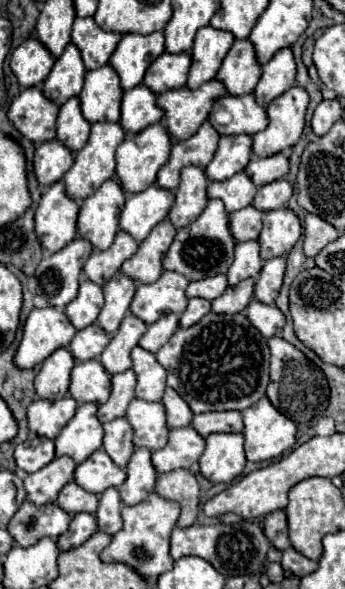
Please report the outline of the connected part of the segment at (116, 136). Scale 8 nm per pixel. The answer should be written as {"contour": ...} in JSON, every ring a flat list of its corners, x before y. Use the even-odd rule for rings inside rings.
{"contour":[[96,122,92,124,92,132,90,138,86,142,86,146,82,150,76,152,76,160,74,166,64,174,64,182,66,182,66,192,70,198,74,200,84,200,88,196,92,196,104,180,112,178,116,172,116,160,114,160,114,152,118,148,118,144,124,140,126,132,120,126,120,122]]}

